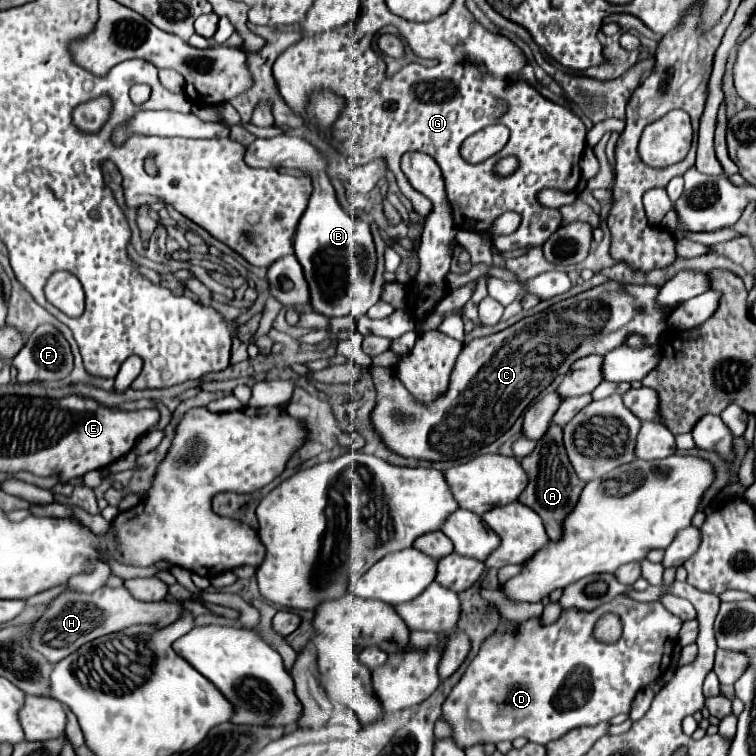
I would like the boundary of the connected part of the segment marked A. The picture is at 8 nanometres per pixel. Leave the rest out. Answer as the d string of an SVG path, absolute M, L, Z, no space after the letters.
M550 425L546 435L538 441L534 453L524 457L520 463L526 469L530 483L518 501L528 505L530 509L534 509L544 519L546 531L552 541L556 541L556 543L562 541L562 523L566 521L566 515L570 515L570 511L576 507L582 487L586 485L584 481L578 479L578 475L574 473L574 469L566 457L566 451L562 445L562 427Z

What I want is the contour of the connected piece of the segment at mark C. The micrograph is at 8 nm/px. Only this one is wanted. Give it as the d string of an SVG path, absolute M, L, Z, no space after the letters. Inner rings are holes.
M610 281L554 303L550 307L550 321L548 311L542 311L500 333L472 339L458 355L452 371L452 387L430 405L414 403L390 369L374 367L376 405L370 413L370 423L374 431L378 431L382 443L396 455L424 461L458 461L472 457L504 435L540 391L544 391L556 375L564 375L576 359L592 353L606 355L620 347L630 333L640 333L650 345L658 345L668 327L664 323L664 313L656 307L656 295L658 287L652 285L622 287ZM610 309L628 311L632 317L624 319L622 325L614 325ZM396 411L408 415L410 421L396 421Z

